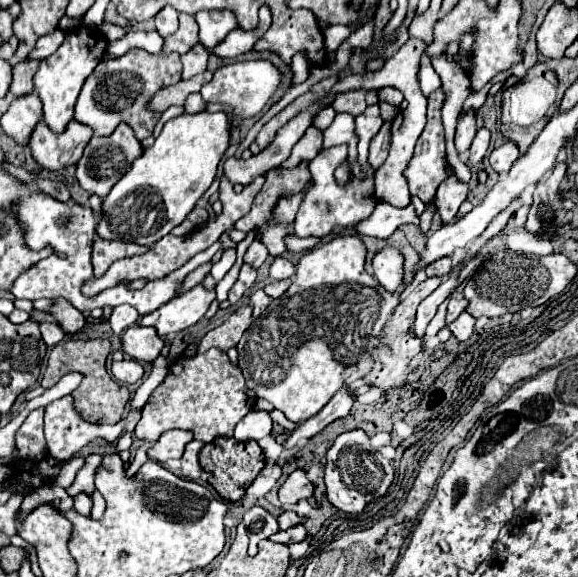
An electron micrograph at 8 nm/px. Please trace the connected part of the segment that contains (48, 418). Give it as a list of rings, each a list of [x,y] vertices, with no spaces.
[[[71,396],[59,398],[53,404],[45,407],[44,415],[44,434],[47,436],[47,454],[53,458],[71,458],[75,452],[79,452],[85,444],[89,444],[91,440],[99,438],[99,436],[113,436],[113,444],[115,440],[121,436],[123,432],[133,432],[137,422],[141,418],[141,409],[132,410],[128,414],[128,418],[122,419],[118,422],[118,426],[101,426],[101,424],[93,424],[93,422],[85,422],[77,410],[73,408]]]

